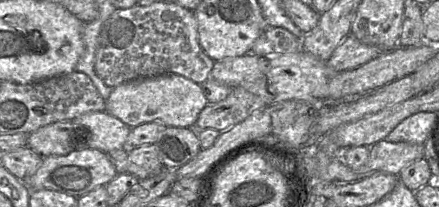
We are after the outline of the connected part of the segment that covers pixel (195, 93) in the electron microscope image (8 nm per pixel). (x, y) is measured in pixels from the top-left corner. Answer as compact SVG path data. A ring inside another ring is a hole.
M166 73L138 78L114 87L106 100L105 111L130 128L149 122L162 123L168 127L194 128L200 112L207 104L200 84L178 74Z

